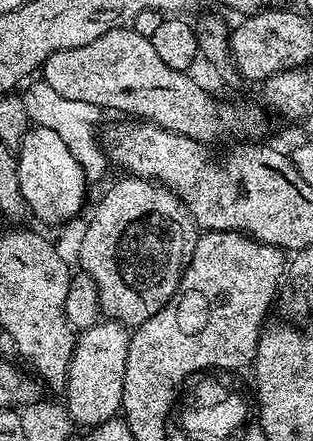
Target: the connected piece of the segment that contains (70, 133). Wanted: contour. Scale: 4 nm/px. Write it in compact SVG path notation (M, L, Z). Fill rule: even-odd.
M42 79L34 80L27 86L29 87L26 90L24 88L22 97L25 101L25 111L29 114L32 124L57 133L61 141L68 145L69 151L73 157L76 157L87 176L95 177L95 175L103 174L107 167L109 168L109 160L106 151L102 148L99 128L97 129L101 115L103 115L102 108L87 101L70 100L61 93L54 92Z

